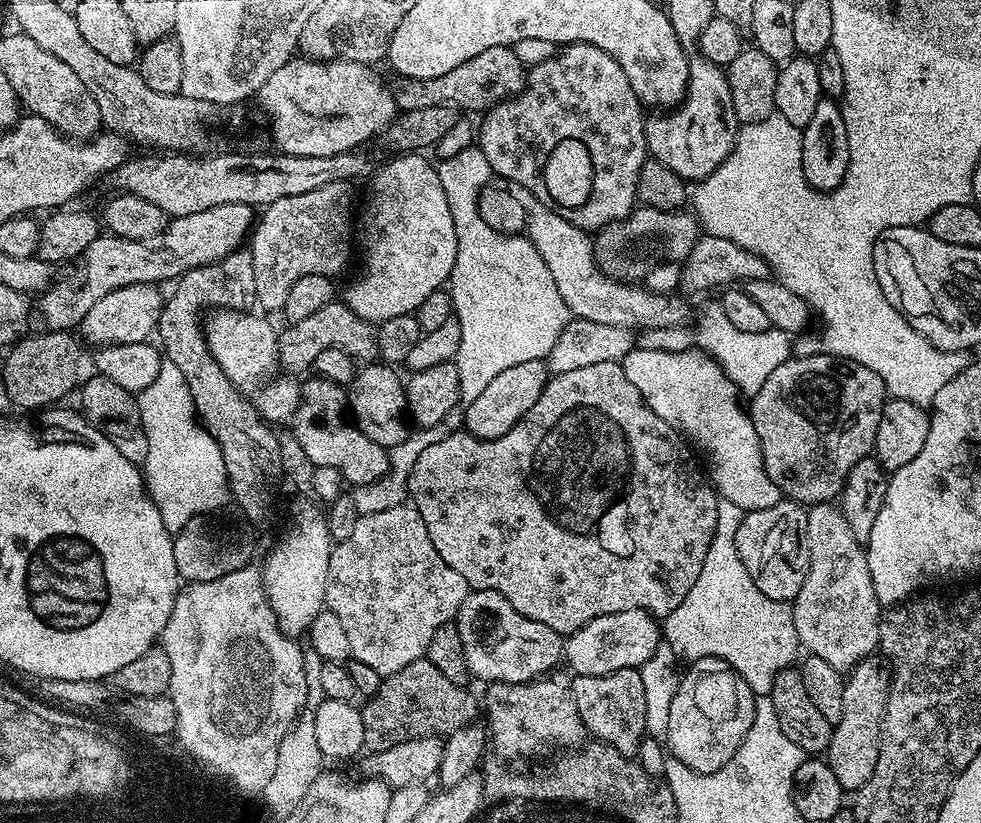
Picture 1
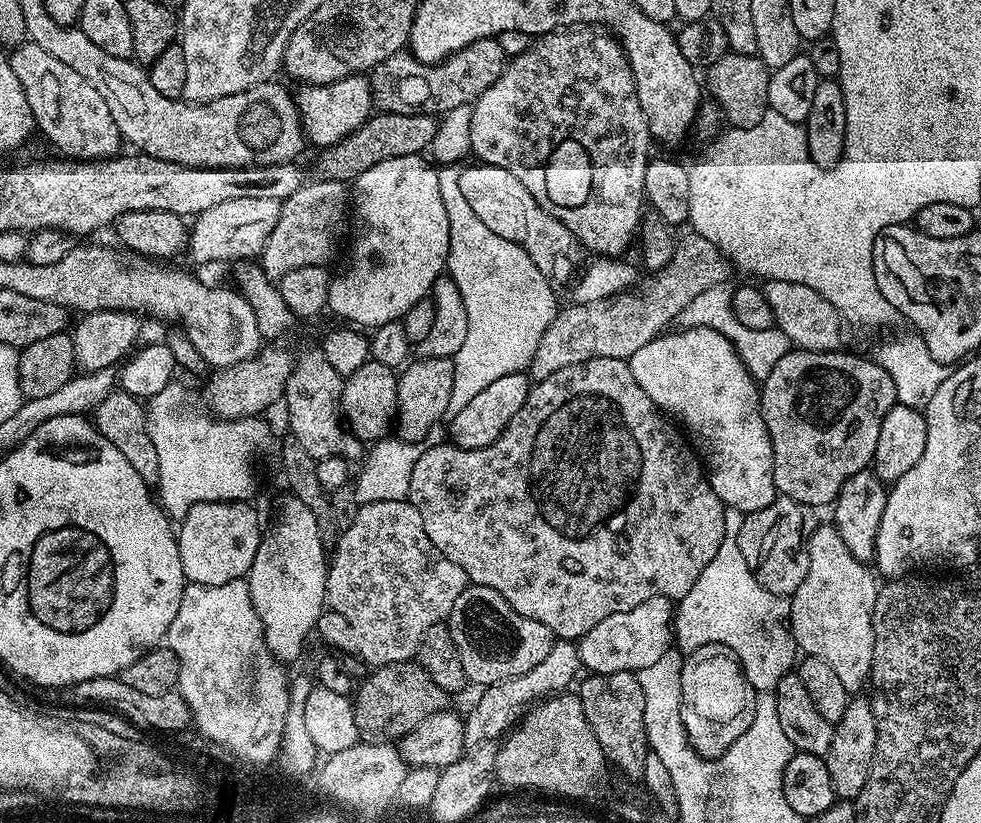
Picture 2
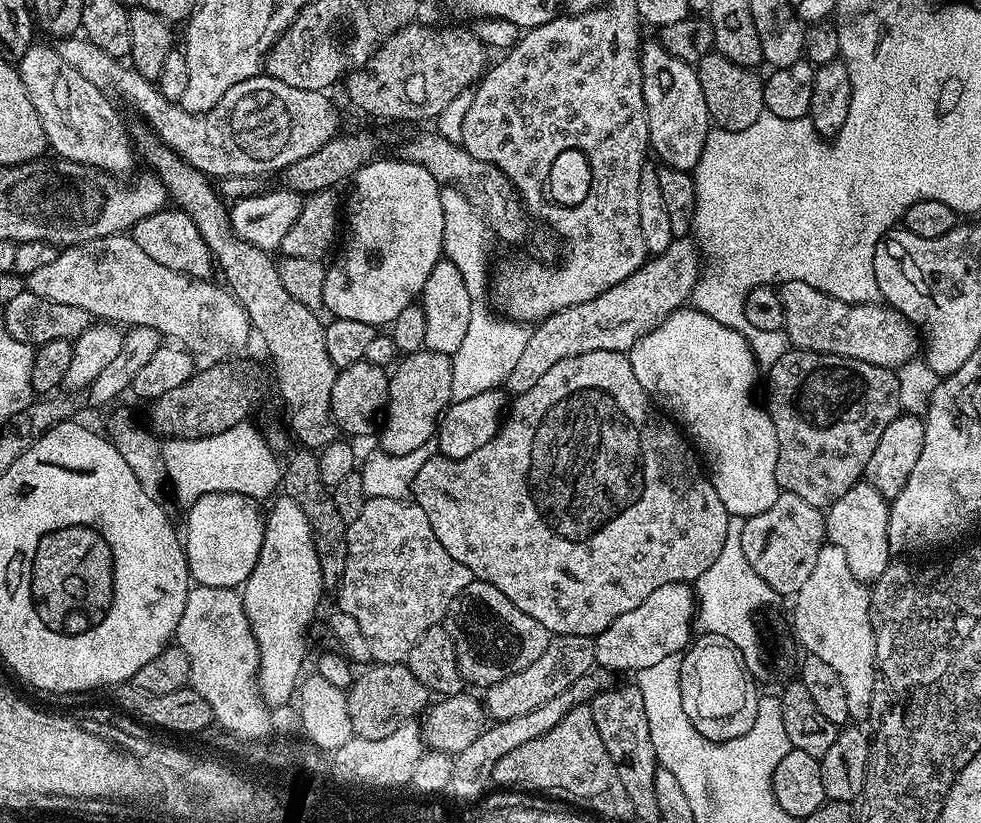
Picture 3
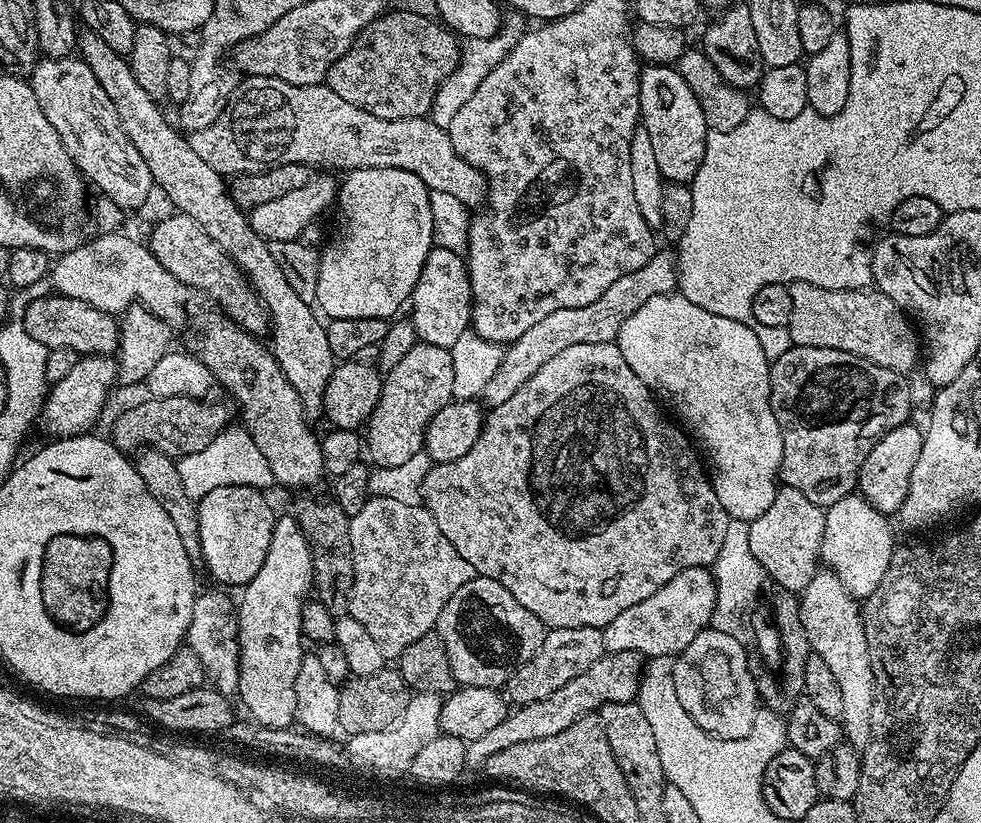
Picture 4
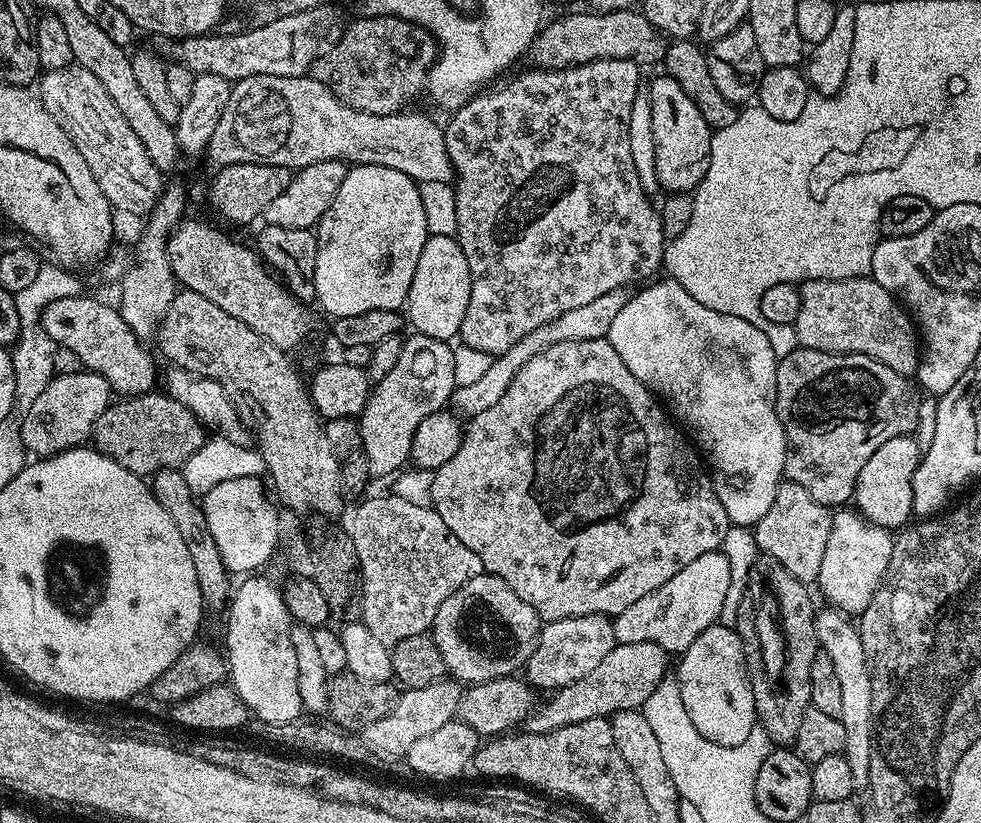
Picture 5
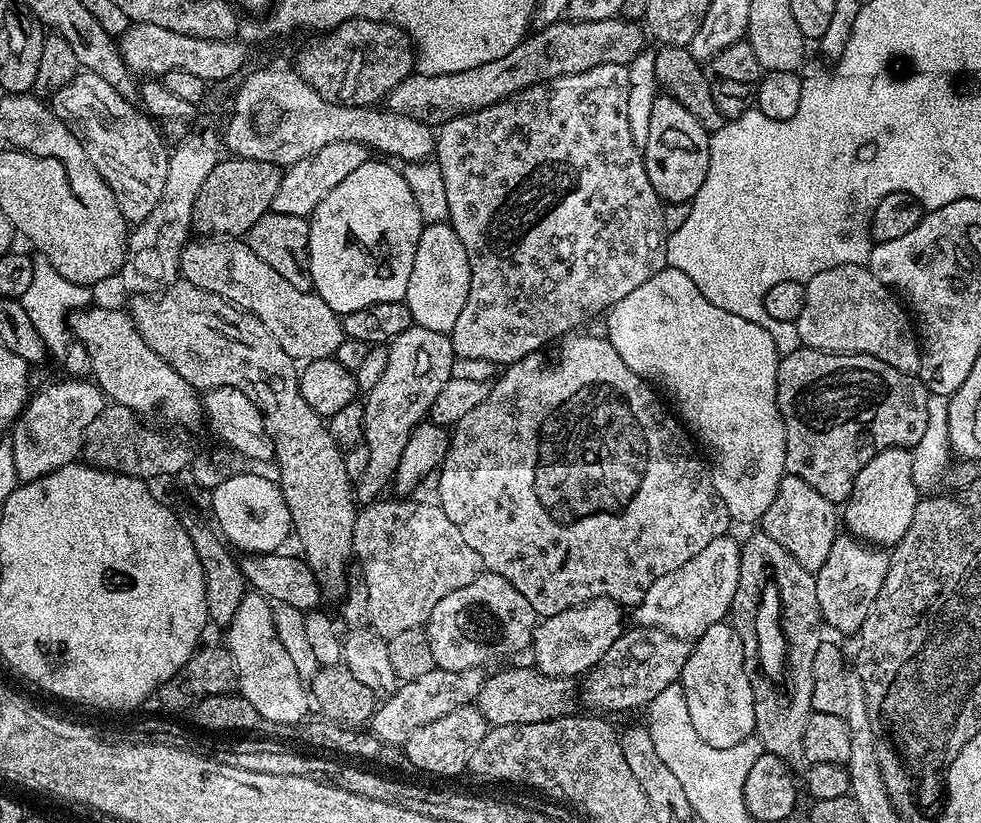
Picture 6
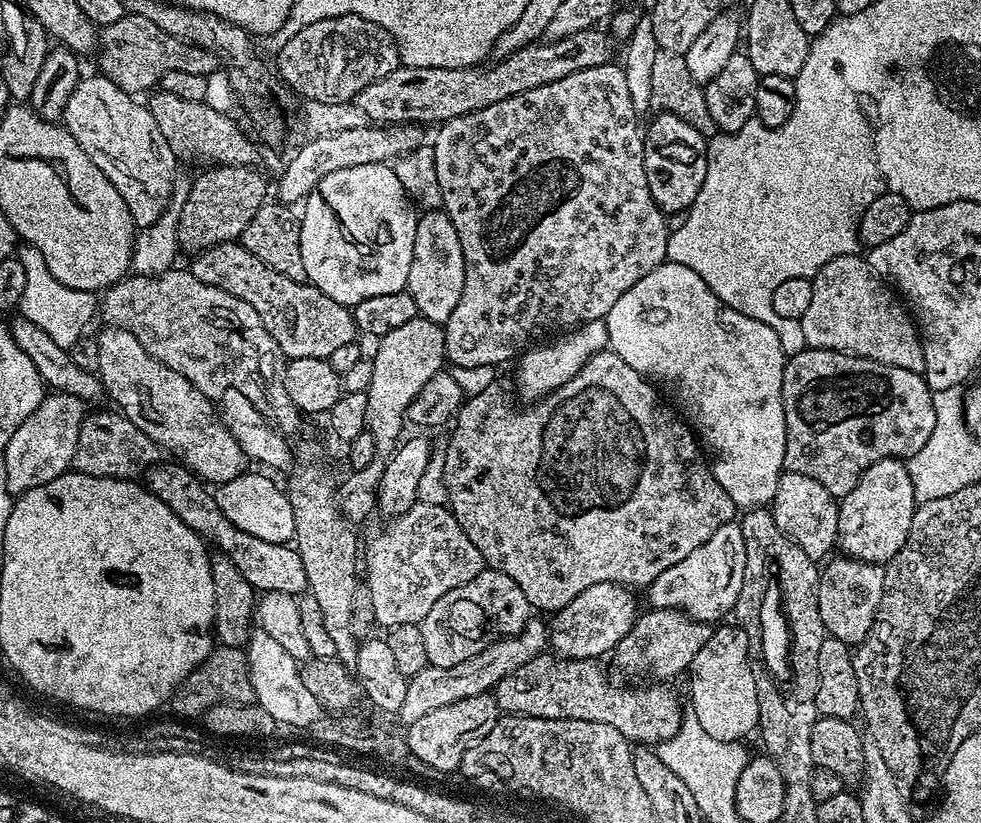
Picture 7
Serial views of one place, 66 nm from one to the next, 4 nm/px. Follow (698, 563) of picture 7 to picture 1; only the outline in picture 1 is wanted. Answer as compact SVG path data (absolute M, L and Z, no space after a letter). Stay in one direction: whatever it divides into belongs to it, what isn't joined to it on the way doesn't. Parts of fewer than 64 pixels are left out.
M641 608L622 610L618 614L606 614L586 622L582 630L567 637L563 655L566 664L577 676L601 676L623 668L639 668L654 654L662 642L662 628L657 617Z

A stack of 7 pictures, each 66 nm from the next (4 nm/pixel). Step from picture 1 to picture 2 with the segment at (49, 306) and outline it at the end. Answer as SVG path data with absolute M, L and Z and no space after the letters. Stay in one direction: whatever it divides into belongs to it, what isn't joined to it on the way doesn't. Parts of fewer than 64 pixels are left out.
M234 198L230 202L218 202L218 206L210 206L210 210L200 213L190 224L187 251L192 252L193 262L196 264L216 264L219 260L248 262L259 257L266 246L266 238L270 238L270 230L278 226L280 206L281 201L274 198Z

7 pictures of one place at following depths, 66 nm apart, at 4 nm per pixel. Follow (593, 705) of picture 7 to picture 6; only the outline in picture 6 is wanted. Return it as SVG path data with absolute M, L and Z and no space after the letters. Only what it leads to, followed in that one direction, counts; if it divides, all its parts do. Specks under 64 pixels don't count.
M535 666L508 668L485 679L478 697L478 707L492 726L555 720L571 709L568 707L572 704L572 684L571 679L542 674Z

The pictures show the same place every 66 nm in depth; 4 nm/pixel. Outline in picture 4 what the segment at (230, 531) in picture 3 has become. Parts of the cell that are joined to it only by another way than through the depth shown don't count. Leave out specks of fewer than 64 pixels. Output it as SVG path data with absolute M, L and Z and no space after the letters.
M218 486L218 490L210 490L210 494L197 503L198 534L200 545L204 548L204 564L220 583L217 585L243 586L252 581L258 570L262 570L278 519L264 496L267 495L261 489L250 486Z

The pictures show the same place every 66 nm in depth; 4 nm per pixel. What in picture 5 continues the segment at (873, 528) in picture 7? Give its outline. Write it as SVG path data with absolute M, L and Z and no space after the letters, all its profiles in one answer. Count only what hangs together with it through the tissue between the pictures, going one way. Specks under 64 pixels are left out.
M915 435L890 438L890 442L882 442L866 466L862 466L862 474L858 474L854 493L854 508L866 517L871 524L877 524L889 530L900 530L913 519L912 503L914 502L914 486L912 475L918 470L922 459L922 444Z

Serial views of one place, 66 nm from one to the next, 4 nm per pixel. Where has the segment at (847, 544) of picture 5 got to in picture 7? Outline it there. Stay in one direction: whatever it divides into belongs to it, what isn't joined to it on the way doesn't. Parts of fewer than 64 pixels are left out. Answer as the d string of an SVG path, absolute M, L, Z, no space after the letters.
M843 554L837 557L837 560L829 559L820 573L818 614L822 614L822 626L827 635L838 638L843 644L858 646L866 634L870 634L870 626L882 602L884 568Z

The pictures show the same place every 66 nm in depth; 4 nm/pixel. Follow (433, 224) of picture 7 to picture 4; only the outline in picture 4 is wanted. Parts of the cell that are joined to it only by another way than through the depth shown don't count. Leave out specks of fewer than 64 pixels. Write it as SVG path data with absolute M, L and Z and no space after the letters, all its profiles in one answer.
M433 246L426 258L426 266L422 266L422 274L412 291L410 301L410 319L416 327L416 335L421 341L430 346L442 346L449 350L456 347L458 338L470 331L472 322L472 287L470 286L470 274L465 257L454 250L437 248Z

